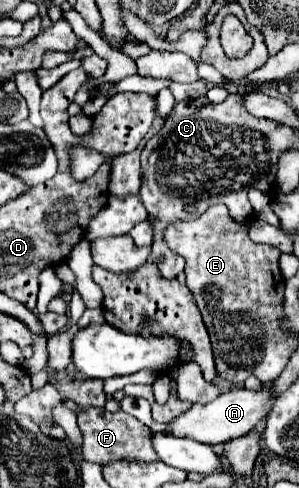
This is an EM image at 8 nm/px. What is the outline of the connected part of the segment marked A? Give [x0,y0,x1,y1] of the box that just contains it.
[166,387,272,445]

